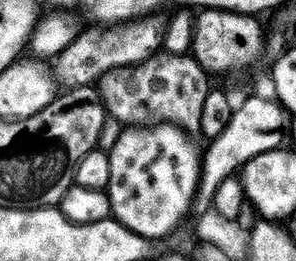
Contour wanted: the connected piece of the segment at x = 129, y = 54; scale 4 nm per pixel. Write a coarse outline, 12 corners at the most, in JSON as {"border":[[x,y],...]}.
{"border":[[154,17],[83,30],[54,63],[57,82],[95,86],[155,55]]}

